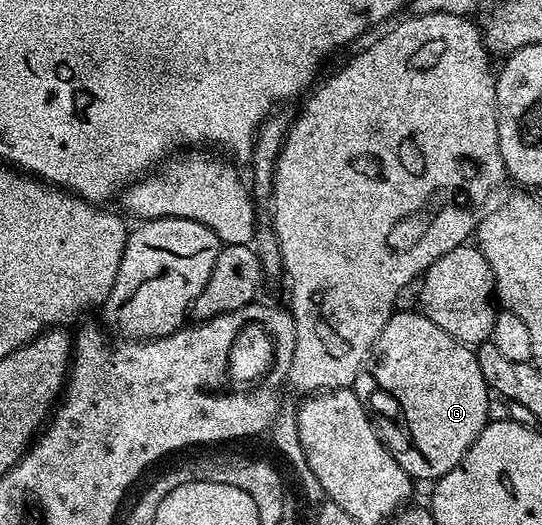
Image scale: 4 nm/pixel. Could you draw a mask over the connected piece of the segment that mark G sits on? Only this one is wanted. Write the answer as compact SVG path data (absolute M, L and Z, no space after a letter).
M420 310L394 311L373 343L367 361L367 376L368 372L369 380L362 379L355 388L359 402L364 404L383 446L414 481L436 482L440 476L458 467L475 438L490 421L488 402L491 393L483 378L483 370L479 370L476 351L451 338L447 330L439 330L439 326Z

